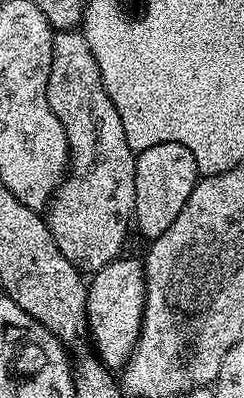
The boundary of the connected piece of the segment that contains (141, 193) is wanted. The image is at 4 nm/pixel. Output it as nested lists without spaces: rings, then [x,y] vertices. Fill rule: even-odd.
[[[167,142],[166,144],[154,144],[154,148],[146,148],[136,154],[136,179],[134,180],[134,192],[136,193],[136,212],[134,215],[135,229],[140,229],[140,234],[145,240],[151,240],[162,236],[170,224],[174,224],[174,216],[182,212],[190,192],[196,187],[198,181],[198,171],[196,161],[186,148],[177,142]]]

